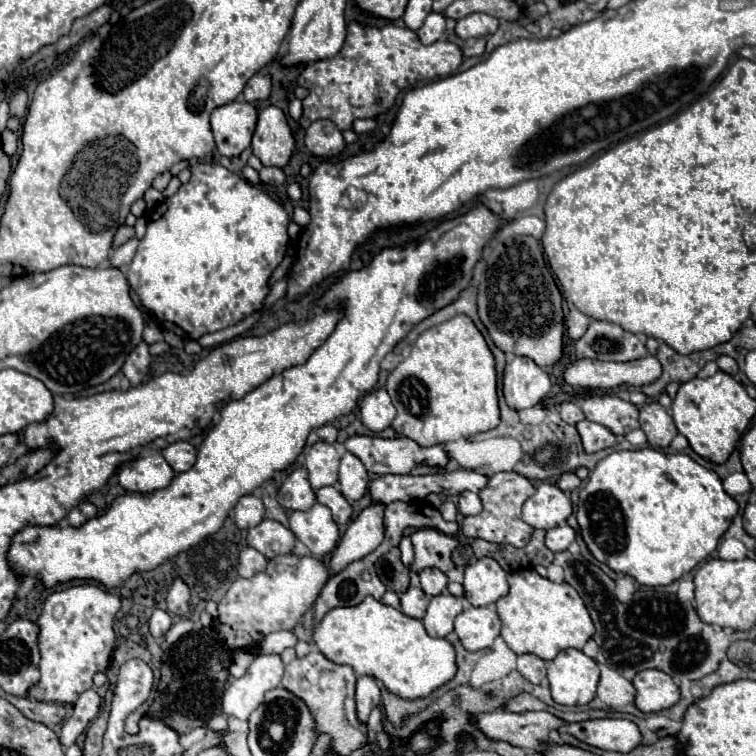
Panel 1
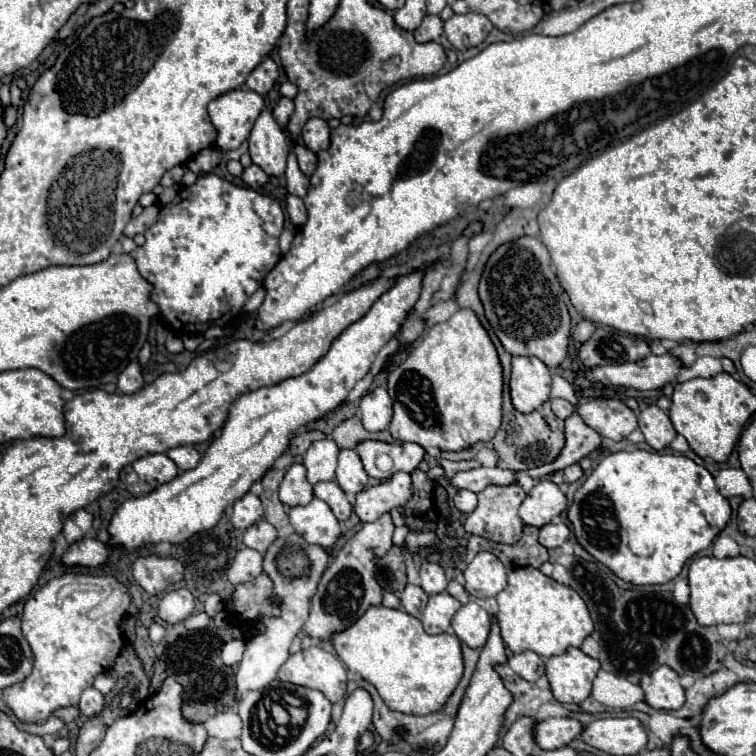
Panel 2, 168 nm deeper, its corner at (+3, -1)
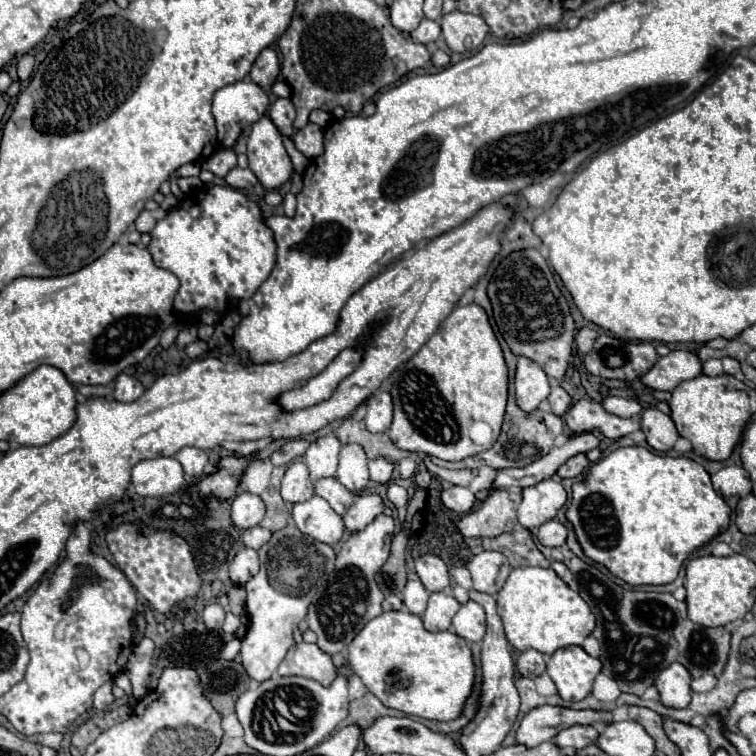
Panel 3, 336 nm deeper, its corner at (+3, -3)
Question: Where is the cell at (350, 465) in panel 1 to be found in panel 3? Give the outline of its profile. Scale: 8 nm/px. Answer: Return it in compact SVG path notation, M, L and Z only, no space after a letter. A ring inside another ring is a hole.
M347 443L343 445L339 453L339 469L337 479L351 491L359 493L369 483L369 471L367 471L367 455L361 445Z

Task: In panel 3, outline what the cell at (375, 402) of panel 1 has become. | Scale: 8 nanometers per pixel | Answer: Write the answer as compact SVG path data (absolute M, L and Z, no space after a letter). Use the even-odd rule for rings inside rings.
M375 391L367 399L367 415L365 415L365 425L371 433L387 431L393 419L393 403L391 395L387 391Z

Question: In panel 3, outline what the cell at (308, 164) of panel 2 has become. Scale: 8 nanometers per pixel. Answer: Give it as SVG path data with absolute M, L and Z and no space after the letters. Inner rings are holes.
M277 99L269 107L269 117L271 121L281 129L283 135L293 135L293 121L295 121L295 107L291 99Z

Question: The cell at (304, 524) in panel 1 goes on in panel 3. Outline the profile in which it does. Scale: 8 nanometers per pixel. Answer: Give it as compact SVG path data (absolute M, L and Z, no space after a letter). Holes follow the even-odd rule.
M313 495L311 499L307 499L303 503L295 503L293 519L301 533L305 533L321 543L327 543L327 545L339 543L343 537L343 531L345 531L343 519L319 495Z

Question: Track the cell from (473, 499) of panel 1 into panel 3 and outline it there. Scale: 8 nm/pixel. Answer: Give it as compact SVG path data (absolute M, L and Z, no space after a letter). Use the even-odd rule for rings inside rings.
M449 487L441 491L441 503L447 509L453 509L457 513L469 513L473 503L475 503L475 495L467 489L467 487Z

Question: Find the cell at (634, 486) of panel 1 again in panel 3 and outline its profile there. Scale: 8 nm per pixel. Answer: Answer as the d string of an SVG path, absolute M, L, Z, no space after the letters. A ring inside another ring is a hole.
M619 447L605 459L593 463L585 481L573 483L573 499L567 509L577 541L583 553L599 565L605 565L615 577L629 585L671 583L683 561L727 529L731 509L711 485L709 473L687 457L661 457L645 447Z

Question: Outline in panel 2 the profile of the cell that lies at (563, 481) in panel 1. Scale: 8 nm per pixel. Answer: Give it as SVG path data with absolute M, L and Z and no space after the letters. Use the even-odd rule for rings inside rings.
M575 463L575 465L569 465L569 467L553 473L553 479L551 479L551 481L563 487L563 485L569 485L569 483L581 479L581 477L583 477L583 471L581 471L581 467Z

